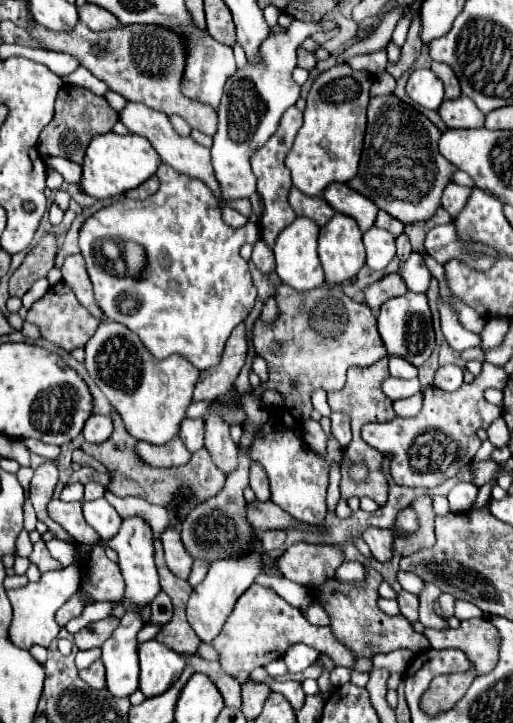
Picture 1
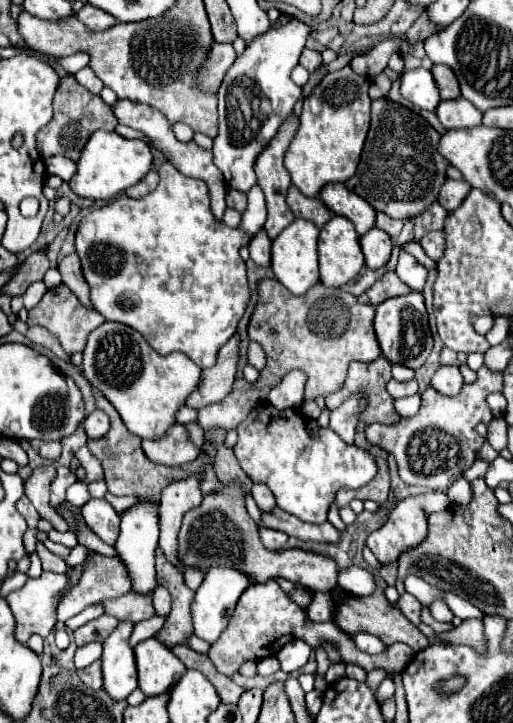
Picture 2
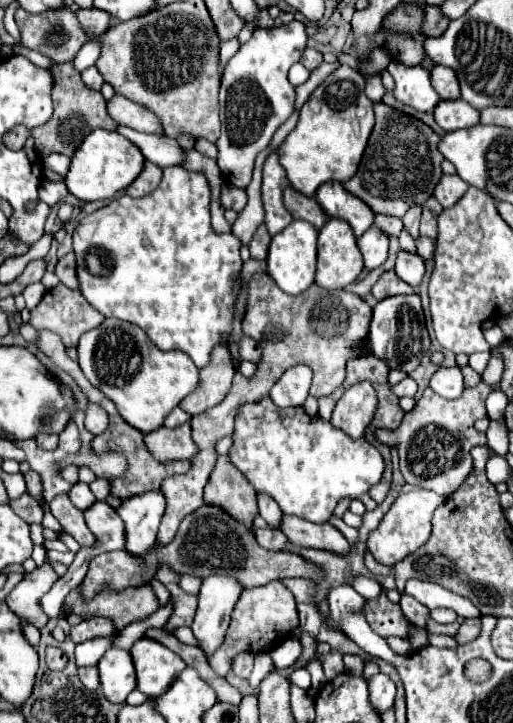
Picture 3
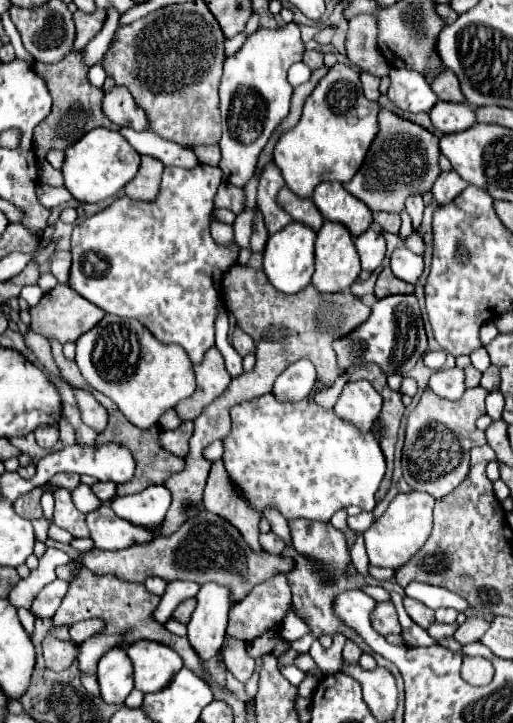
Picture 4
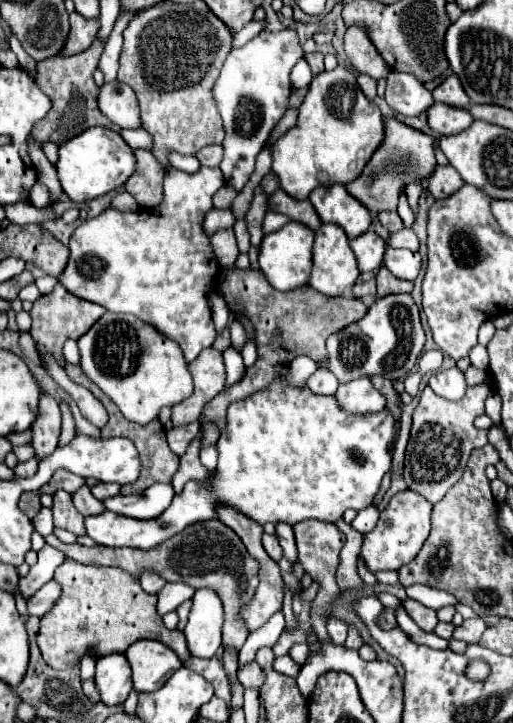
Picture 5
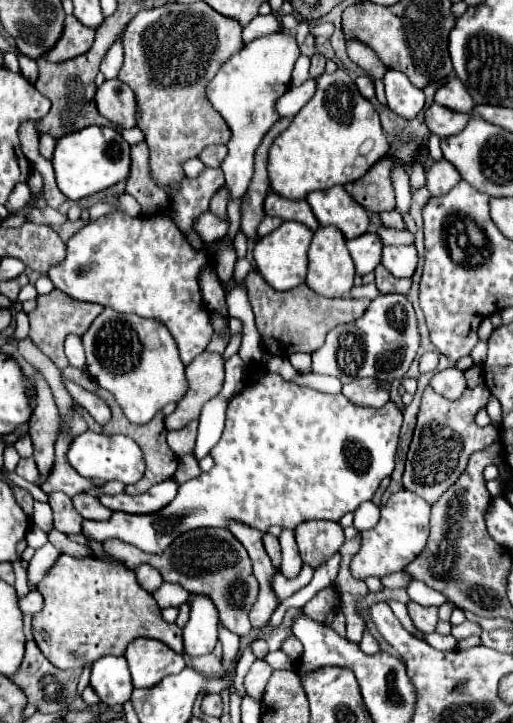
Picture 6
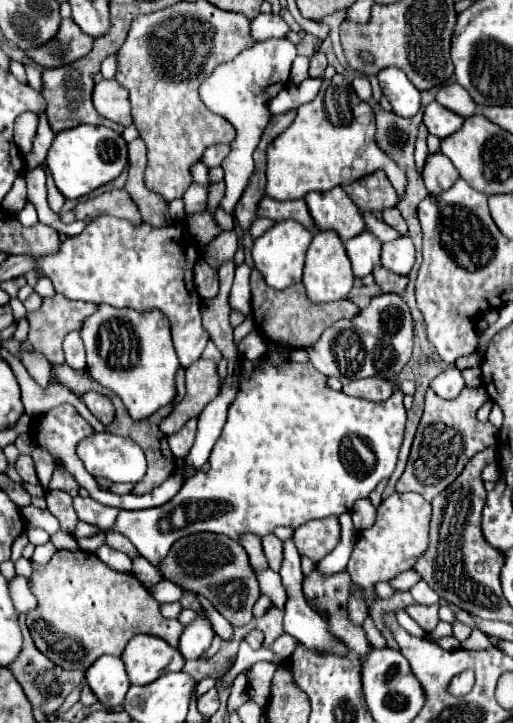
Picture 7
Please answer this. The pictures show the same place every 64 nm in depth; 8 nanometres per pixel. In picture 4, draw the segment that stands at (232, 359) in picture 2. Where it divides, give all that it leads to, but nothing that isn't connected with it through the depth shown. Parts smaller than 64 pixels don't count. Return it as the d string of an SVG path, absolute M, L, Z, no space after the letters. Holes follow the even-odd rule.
M212 346L204 354L204 360L200 364L194 364L194 376L196 376L196 392L174 406L182 422L198 418L202 408L208 406L230 384L230 376L226 374L222 354L216 346Z

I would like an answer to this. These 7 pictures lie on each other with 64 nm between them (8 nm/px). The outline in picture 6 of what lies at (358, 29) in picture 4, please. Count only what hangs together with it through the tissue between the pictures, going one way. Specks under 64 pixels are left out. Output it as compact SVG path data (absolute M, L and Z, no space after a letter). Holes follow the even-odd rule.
M348 42L348 56L354 64L358 64L362 70L368 72L368 76L372 78L382 78L382 74L386 72L386 66L382 66L382 62L378 60L378 56L364 44L360 42Z

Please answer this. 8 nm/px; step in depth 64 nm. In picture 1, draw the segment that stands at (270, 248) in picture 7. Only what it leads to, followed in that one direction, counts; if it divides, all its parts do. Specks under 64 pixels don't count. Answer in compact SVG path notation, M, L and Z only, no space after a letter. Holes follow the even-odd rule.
M296 218L282 234L276 238L274 256L276 256L276 274L284 284L294 288L296 292L306 292L310 288L324 286L324 274L316 252L318 240L318 226L310 218Z

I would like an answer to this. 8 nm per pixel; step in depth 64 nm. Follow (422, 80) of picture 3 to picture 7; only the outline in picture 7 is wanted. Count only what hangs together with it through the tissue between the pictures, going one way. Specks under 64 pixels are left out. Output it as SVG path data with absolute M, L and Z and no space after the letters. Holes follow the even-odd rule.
M394 66L378 72L382 94L394 108L394 114L410 118L420 110L420 92L410 84L406 74Z

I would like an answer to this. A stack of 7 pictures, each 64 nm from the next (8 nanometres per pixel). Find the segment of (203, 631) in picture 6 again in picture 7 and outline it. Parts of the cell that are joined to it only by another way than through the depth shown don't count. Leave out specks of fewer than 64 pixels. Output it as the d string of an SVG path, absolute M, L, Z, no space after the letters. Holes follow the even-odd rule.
M200 614L192 624L186 626L186 630L180 636L178 650L184 656L184 660L198 660L212 644L214 630L210 628L204 614Z

